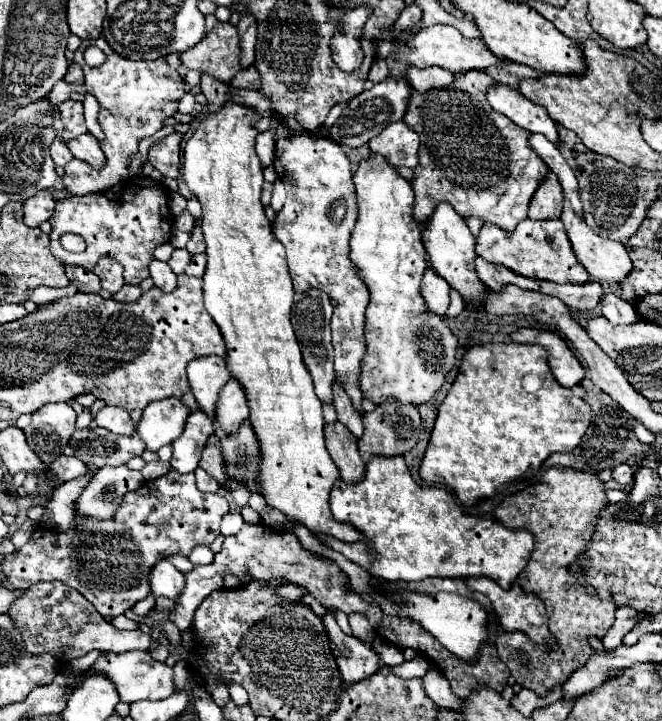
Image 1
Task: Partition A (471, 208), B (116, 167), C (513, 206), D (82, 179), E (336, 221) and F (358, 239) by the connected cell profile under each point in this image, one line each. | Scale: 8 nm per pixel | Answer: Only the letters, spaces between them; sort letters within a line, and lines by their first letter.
A C
B D
E
F

